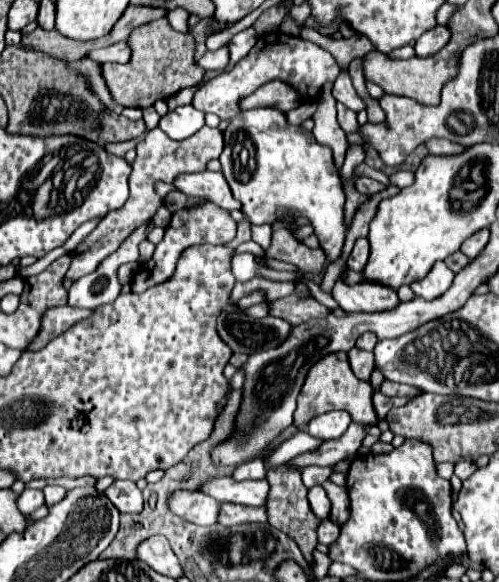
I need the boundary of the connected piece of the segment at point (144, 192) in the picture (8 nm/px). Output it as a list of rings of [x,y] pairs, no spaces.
[[[203,126],[199,132],[195,132],[193,136],[189,136],[181,142],[171,140],[161,128],[149,130],[147,136],[137,144],[137,156],[135,156],[135,162],[133,162],[133,172],[129,176],[129,188],[131,188],[129,200],[125,202],[123,208],[109,212],[99,222],[99,226],[77,244],[77,248],[71,252],[71,266],[69,266],[65,278],[77,280],[85,274],[91,274],[107,256],[111,256],[121,246],[121,242],[133,230],[137,230],[143,222],[151,222],[151,218],[155,216],[159,206],[163,206],[163,198],[155,190],[157,182],[173,184],[173,180],[179,174],[203,172],[205,164],[213,158],[219,158],[221,152],[223,152],[223,134],[221,134],[219,128]]]

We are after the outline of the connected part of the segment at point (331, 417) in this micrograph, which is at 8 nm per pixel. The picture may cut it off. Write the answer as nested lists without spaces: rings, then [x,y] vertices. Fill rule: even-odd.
[[[331,410],[331,412],[325,412],[321,416],[315,416],[311,422],[309,422],[309,428],[307,432],[319,440],[335,440],[339,438],[347,426],[351,422],[351,416],[343,410]]]

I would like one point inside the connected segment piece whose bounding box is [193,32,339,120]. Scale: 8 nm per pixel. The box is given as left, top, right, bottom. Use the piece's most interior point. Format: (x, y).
(276, 56)

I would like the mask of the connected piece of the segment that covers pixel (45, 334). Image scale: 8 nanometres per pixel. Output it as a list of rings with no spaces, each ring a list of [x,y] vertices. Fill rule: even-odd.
[[[69,306],[49,308],[43,316],[41,332],[33,338],[33,344],[29,344],[27,350],[37,352],[37,350],[45,348],[45,344],[49,344],[53,338],[67,332],[71,326],[75,326],[77,322],[89,318],[91,314],[93,314],[93,310],[77,310],[77,308],[69,308]]]

